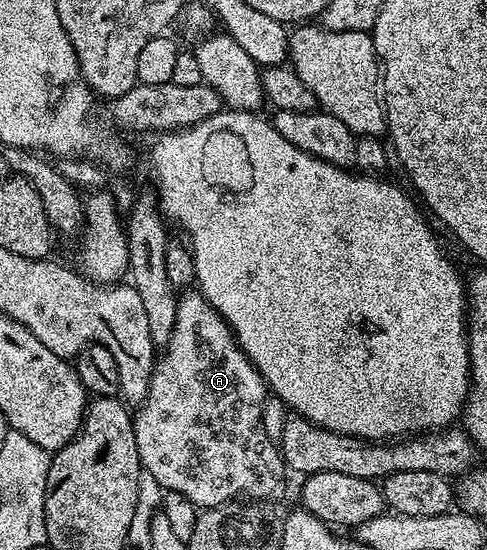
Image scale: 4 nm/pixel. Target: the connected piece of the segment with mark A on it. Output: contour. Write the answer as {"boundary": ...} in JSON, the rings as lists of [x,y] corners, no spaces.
{"boundary":[[[185,292],[177,299],[177,311],[175,312],[175,332],[171,332],[171,340],[160,351],[159,357],[153,364],[153,375],[147,396],[136,407],[133,414],[133,431],[135,432],[135,444],[139,448],[139,460],[141,469],[146,475],[149,474],[162,486],[162,491],[171,494],[182,494],[191,500],[198,508],[208,508],[211,506],[224,506],[236,494],[241,494],[244,490],[257,490],[256,497],[261,500],[276,499],[276,494],[285,486],[285,474],[287,467],[281,459],[281,451],[278,443],[272,442],[263,432],[263,408],[267,397],[267,387],[263,376],[249,362],[240,346],[237,345],[237,337],[234,336],[232,328],[225,323],[223,316],[215,312],[213,305],[199,292]]]}

